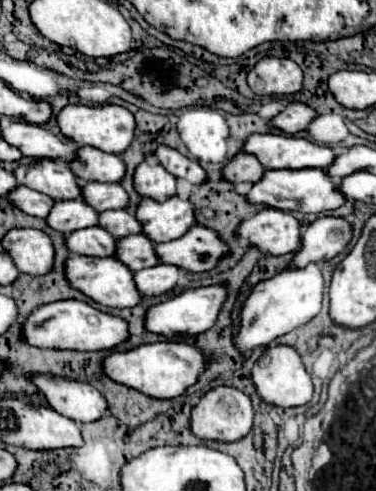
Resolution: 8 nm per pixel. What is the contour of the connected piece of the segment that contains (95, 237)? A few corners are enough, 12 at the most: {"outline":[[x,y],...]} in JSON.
{"outline":[[102,227],[68,235],[76,255],[112,257],[118,239]]}

